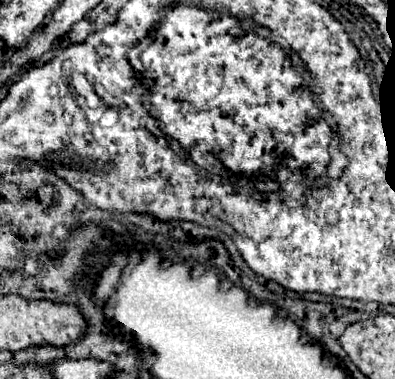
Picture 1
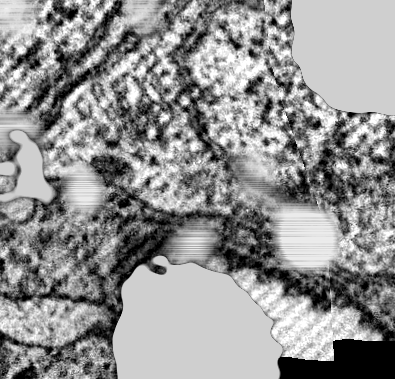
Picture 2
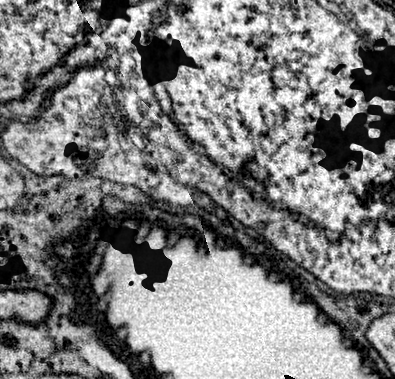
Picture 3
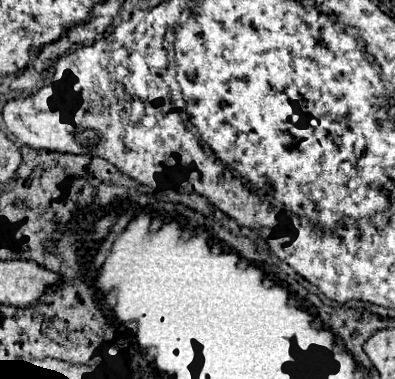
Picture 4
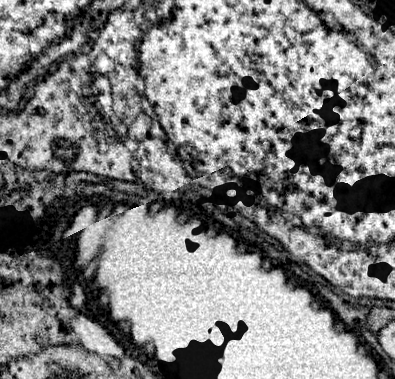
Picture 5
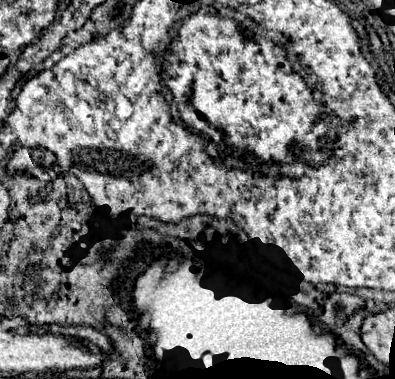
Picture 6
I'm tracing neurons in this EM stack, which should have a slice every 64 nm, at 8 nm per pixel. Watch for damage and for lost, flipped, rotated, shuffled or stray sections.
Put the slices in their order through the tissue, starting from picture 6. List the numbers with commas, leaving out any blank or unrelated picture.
6, 1, 2, 4, 3, 5

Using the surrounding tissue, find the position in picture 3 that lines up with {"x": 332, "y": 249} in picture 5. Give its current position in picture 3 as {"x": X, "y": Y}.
{"x": 316, "y": 245}

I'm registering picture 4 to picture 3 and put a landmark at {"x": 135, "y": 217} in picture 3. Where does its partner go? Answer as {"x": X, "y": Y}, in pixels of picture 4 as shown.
{"x": 125, "y": 195}

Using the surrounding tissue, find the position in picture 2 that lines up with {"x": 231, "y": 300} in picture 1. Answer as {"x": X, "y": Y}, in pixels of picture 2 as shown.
{"x": 294, "y": 307}

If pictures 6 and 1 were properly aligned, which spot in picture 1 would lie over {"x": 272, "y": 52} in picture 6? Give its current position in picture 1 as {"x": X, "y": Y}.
{"x": 263, "y": 60}

